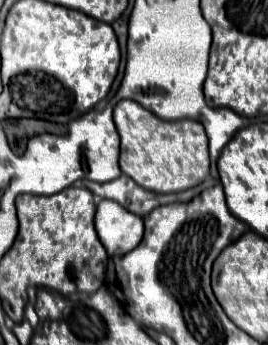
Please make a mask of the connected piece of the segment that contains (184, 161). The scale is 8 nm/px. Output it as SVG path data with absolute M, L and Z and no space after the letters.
M121 100L115 106L113 118L115 118L117 132L121 136L121 158L119 158L119 166L121 166L121 170L123 170L125 176L133 178L145 190L159 192L159 194L183 192L187 188L193 188L193 186L201 184L207 178L207 174L209 174L207 134L205 134L203 126L197 120L175 120L175 122L167 122L167 120L157 118L155 114L151 114L149 110L145 110L141 104L137 104L133 100Z

